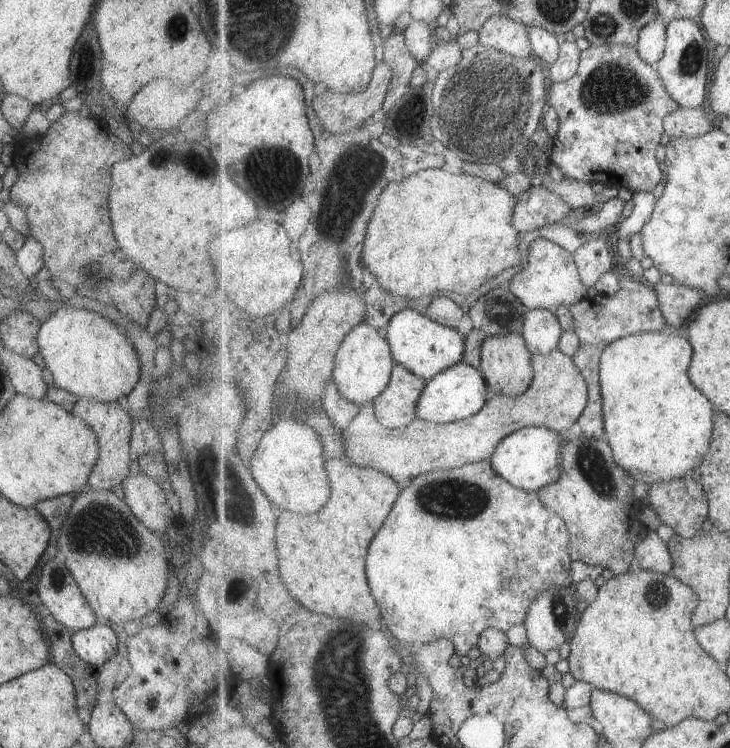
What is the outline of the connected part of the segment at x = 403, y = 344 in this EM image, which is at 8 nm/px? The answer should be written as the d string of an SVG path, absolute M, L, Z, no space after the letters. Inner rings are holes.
M403 309L387 326L387 339L396 362L408 366L409 370L427 381L463 360L466 338L459 329L435 322L417 309Z

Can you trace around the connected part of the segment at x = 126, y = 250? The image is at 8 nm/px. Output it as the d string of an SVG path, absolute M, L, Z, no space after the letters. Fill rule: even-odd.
M164 132L163 136L159 139L155 139L151 146L147 146L141 154L131 158L123 159L113 163L110 168L110 189L108 192L107 208L109 208L109 214L111 214L111 226L113 226L113 234L115 234L115 240L119 242L123 254L129 258L131 262L140 266L151 278L155 281L161 281L165 283L168 287L173 287L178 292L180 291L191 291L196 294L212 296L216 293L216 276L213 272L213 267L211 266L210 256L208 253L208 247L210 241L212 240L213 234L219 234L219 232L229 232L229 230L235 230L235 228L241 228L251 224L254 220L257 220L261 207L257 206L257 202L241 188L237 186L230 176L225 176L220 172L217 176L213 174L203 174L203 172L197 172L193 166L187 166L187 160L185 160L185 152L193 152L191 148L197 146L193 141L187 142L187 139L183 140L181 136L173 136L169 132Z

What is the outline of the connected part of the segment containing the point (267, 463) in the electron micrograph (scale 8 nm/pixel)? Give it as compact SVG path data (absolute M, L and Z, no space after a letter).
M295 419L275 421L255 450L250 468L252 475L281 511L313 514L319 512L332 496L323 442L317 432L311 425Z

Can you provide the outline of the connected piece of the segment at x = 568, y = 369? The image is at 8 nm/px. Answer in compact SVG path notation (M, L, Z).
M559 348L546 355L534 353L532 365L534 379L522 395L493 394L477 414L452 423L417 418L409 426L390 429L379 422L374 401L360 405L359 414L352 418L344 431L340 431L345 460L389 474L403 490L423 472L456 469L469 463L491 460L504 438L527 426L547 427L565 434L587 408L588 382L574 358Z

